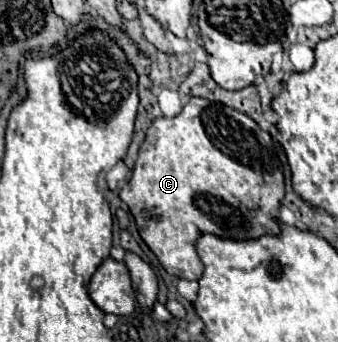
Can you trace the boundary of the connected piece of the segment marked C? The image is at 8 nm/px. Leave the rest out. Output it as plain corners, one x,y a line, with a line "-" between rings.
191,97
177,117
159,117
151,123
147,137
139,147
133,175
121,189
119,197
127,203
141,239
157,255
163,269
181,279
199,279
203,263
195,253
197,237
201,233
215,233
219,237
255,239
279,233
275,219
279,217
283,193
283,169
275,155
271,135
259,129
259,125
245,113
203,97

